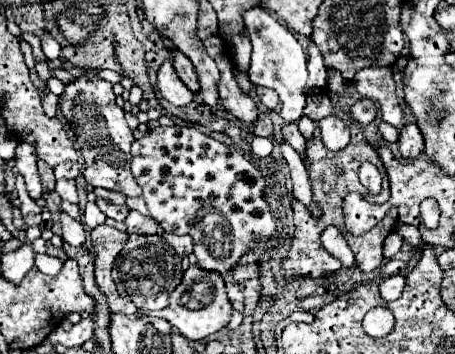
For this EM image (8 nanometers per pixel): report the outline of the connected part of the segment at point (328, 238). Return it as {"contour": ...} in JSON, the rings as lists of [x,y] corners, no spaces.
{"contour":[[[328,226],[320,234],[320,242],[322,242],[322,248],[334,256],[334,258],[338,258],[344,268],[352,268],[354,266],[354,254],[352,254],[350,246],[346,244],[342,232],[336,226]]]}

